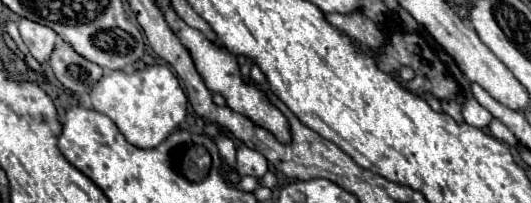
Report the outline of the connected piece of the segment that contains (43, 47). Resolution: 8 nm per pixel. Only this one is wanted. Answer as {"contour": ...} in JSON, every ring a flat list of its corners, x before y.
{"contour":[[29,19,19,21,19,33,21,33,21,39,25,41,25,45,29,47,31,55,39,63,47,63,57,45,57,33,45,25,33,23]]}

